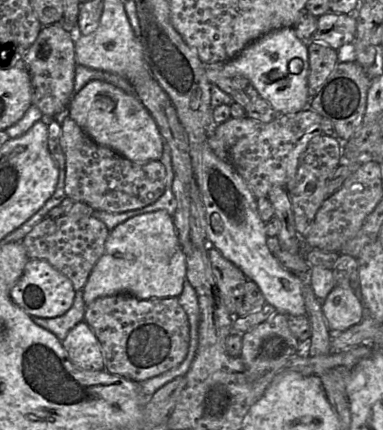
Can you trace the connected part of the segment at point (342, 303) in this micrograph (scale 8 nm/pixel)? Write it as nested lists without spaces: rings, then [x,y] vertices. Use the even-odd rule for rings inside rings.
[[[335,286],[322,301],[322,312],[329,331],[344,331],[363,319],[362,307],[355,294]]]

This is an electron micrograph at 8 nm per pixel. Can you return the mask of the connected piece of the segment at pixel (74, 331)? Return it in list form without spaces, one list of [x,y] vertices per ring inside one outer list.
[[[82,321],[72,328],[62,346],[70,360],[80,369],[101,371],[105,369],[102,347],[90,326]]]

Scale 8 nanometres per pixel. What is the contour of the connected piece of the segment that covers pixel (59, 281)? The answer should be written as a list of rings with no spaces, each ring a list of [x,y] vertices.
[[[29,259],[24,272],[10,290],[12,301],[31,317],[55,318],[64,315],[74,302],[76,291],[69,278],[47,261]]]

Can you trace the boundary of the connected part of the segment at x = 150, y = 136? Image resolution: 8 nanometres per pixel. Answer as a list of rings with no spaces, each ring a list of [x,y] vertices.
[[[101,80],[87,83],[68,105],[70,117],[98,145],[107,147],[136,163],[148,163],[160,160],[163,153],[164,139],[149,111],[137,95],[131,95],[122,89]]]

